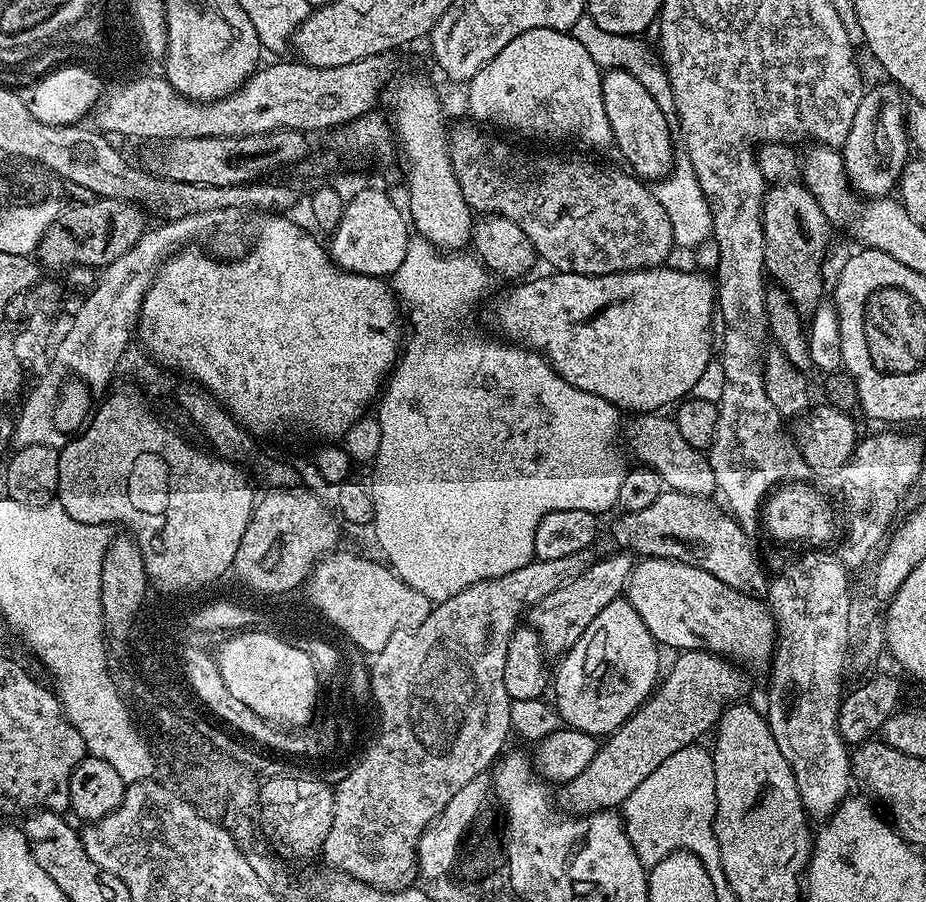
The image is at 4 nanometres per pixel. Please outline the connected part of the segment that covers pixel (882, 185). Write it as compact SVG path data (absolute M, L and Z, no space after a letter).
M883 83L865 91L862 102L858 102L858 114L854 114L854 126L850 126L842 146L848 183L864 198L889 195L897 187L910 156L905 97L895 84Z

